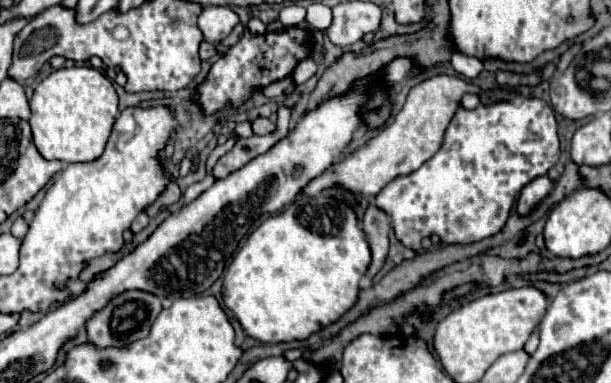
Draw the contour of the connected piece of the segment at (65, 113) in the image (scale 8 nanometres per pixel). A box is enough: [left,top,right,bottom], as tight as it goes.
[29,67,119,163]

